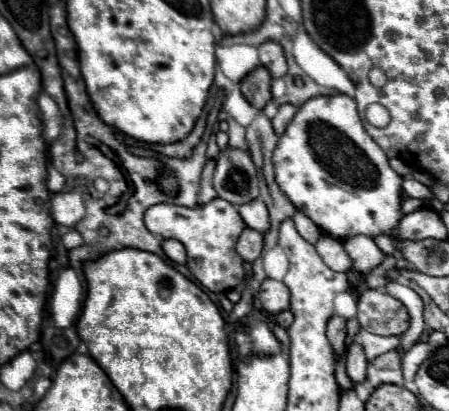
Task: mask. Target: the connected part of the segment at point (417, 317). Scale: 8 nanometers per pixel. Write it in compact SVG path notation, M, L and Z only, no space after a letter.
M389 281L389 283L387 283L387 293L389 293L391 297L399 299L399 301L405 305L405 309L409 311L410 327L401 335L401 343L399 345L401 351L407 351L407 349L411 349L411 345L413 345L423 333L423 325L425 325L423 318L423 301L421 301L421 297L419 297L411 287L407 287L407 285L403 285L403 283L397 283L397 281Z

